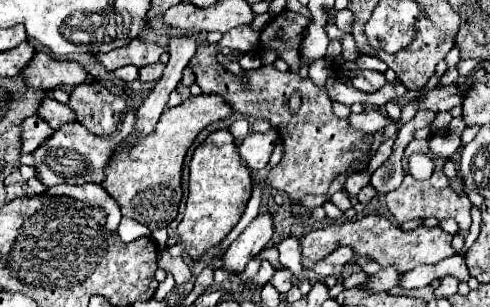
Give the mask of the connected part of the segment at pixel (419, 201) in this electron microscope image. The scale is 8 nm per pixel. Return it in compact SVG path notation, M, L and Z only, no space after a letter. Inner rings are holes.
M413 139L407 149L405 149L405 155L403 155L403 169L405 169L405 179L401 183L401 187L397 187L395 191L389 191L385 195L387 199L387 207L389 207L389 213L393 215L393 219L397 223L405 223L405 221L411 221L411 219L427 219L427 217L435 217L435 219L455 219L459 223L459 229L461 231L467 231L471 227L471 215L469 215L469 209L471 209L471 203L467 197L461 197L457 193L453 193L449 189L449 183L447 183L447 177L443 173L443 163L445 159L439 159L439 157L433 157L433 163L435 163L435 171L433 175L427 179L427 181L417 181L411 177L409 173L409 167L407 167L407 159L411 153L429 153L429 147L427 147L427 141L421 141L421 139Z

